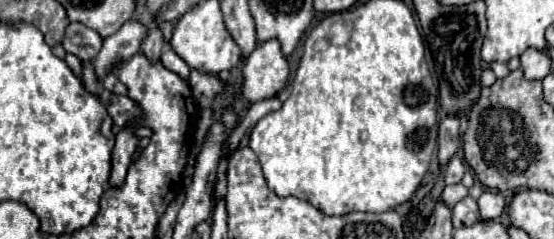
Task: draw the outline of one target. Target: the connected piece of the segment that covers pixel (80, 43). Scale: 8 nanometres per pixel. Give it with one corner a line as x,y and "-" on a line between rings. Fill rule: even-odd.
71,22
67,26
67,32
65,32
65,38
63,38
63,48
69,52
69,54
75,54
83,64
85,62
91,62
99,50
101,50
101,36
83,26
81,22

